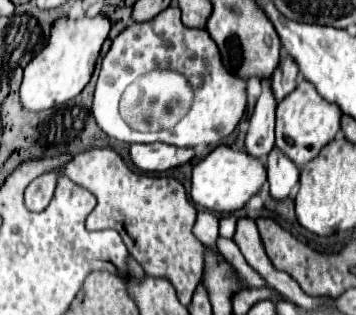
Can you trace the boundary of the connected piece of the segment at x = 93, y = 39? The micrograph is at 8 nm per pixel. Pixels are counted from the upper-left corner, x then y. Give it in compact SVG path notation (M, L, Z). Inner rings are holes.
M105 16L69 20L59 18L51 28L49 44L27 64L21 82L21 106L27 112L43 112L63 102L73 100L91 80L99 50L109 34L109 20Z

